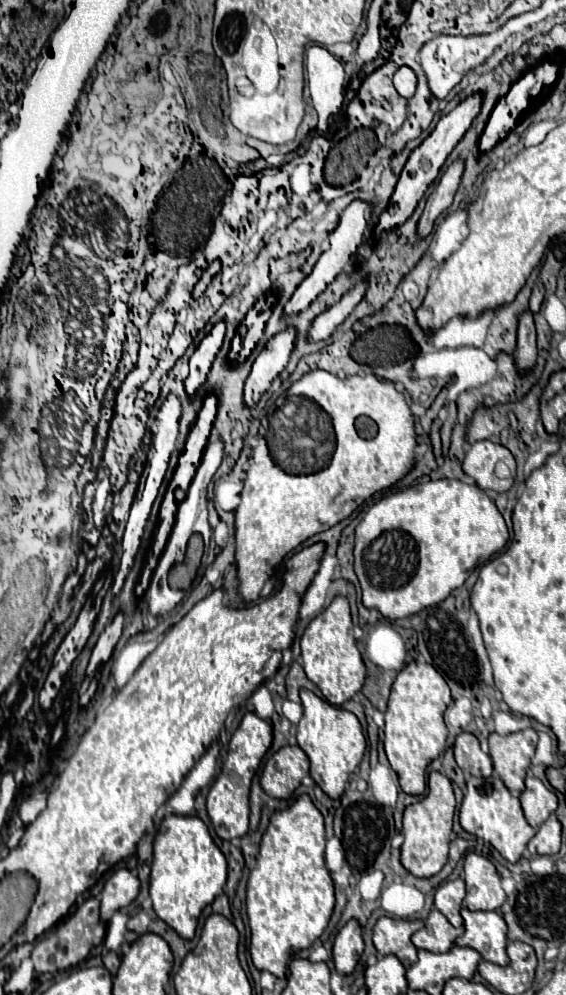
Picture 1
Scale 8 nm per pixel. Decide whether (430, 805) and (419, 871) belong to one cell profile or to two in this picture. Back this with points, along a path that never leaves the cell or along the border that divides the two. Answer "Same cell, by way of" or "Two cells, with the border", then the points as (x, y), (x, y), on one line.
Same cell, by way of (437, 835), (427, 864)

